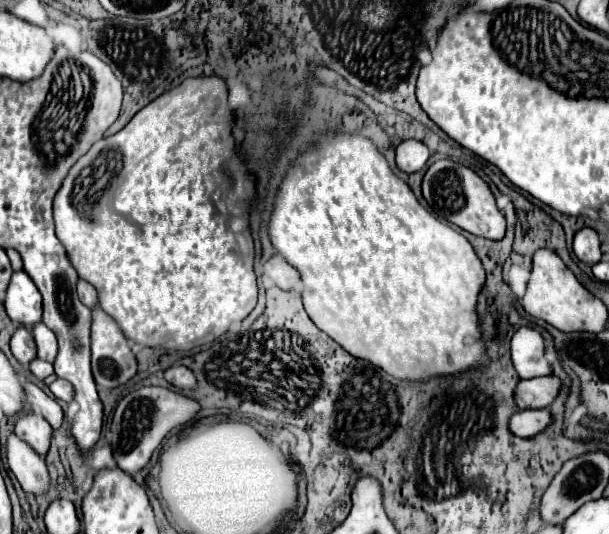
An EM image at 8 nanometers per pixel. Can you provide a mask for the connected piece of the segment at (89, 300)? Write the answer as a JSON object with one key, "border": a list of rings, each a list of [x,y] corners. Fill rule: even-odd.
{"border":[[[78,277],[78,297],[80,297],[80,301],[86,305],[86,307],[94,307],[96,303],[98,303],[98,297],[96,297],[96,289],[88,283],[88,281],[84,281],[84,279],[80,279]]]}

